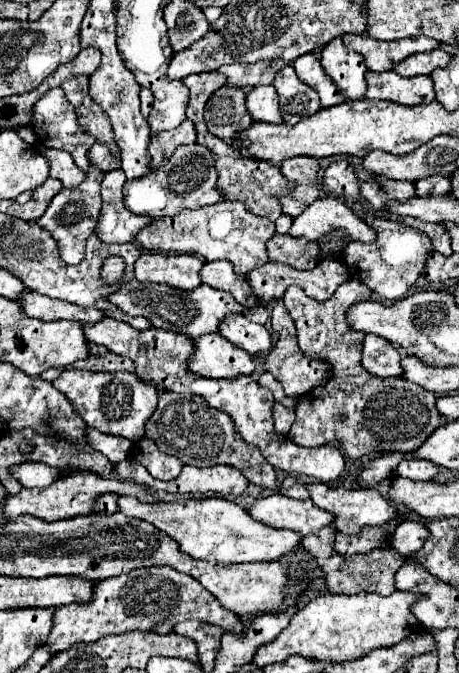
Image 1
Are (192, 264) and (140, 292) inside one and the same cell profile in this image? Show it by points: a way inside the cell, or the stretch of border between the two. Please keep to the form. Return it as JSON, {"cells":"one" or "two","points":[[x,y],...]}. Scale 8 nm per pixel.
{"cells":"two","points":[[135,278],[141,282],[169,285],[184,291],[192,291],[192,289],[196,289],[201,284]]}

